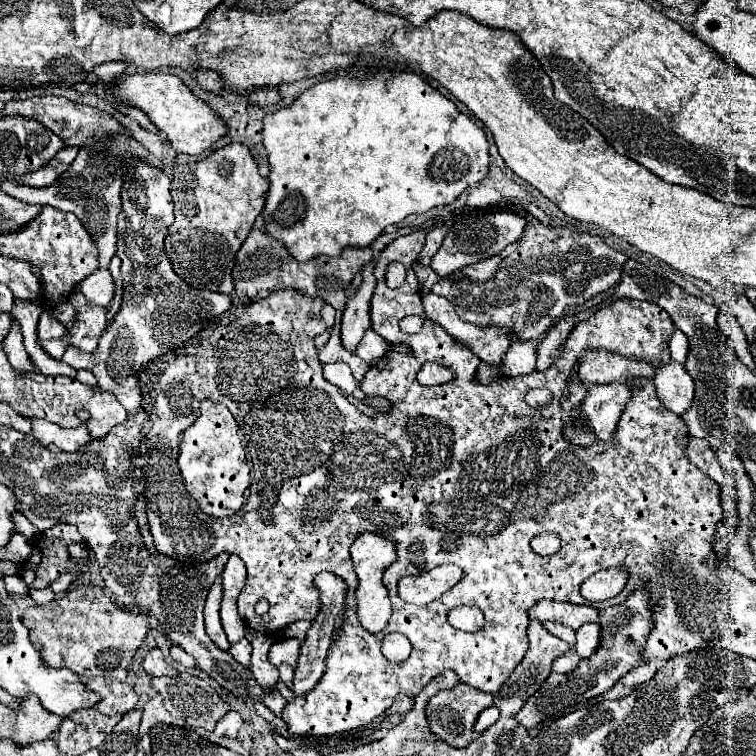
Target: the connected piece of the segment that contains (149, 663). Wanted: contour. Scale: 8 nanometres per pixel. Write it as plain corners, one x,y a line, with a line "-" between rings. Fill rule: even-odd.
154,647
154,649
144,657
142,667
144,667
144,671
146,671
148,675
152,675
152,677
162,677
162,675
166,675
166,677
176,677
176,675
178,675
178,671
164,661
164,655
162,655
162,651
160,651
158,647

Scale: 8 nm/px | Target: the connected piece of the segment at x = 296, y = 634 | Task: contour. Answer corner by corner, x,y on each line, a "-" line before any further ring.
296,621
292,625
288,625
284,634
287,638
296,638
302,641
306,637
306,631
310,629
310,625
312,625
312,621

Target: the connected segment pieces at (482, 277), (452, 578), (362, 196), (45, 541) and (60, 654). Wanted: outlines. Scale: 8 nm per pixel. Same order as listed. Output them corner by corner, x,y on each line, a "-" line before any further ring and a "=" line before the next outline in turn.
496,255
496,257
492,257
492,259
474,263
474,265
466,267
466,269
462,269
462,275
466,275
466,277
468,277
470,281
474,281
474,283
484,283
484,281
488,281
488,279
494,275
494,271
498,269
500,259
502,259
502,257
=
438,565
432,571
402,577
398,583
398,593
408,603
426,605
451,589
458,581
460,569
456,565
=
384,67
376,73
366,73
364,81
358,77
356,79
354,77
336,77
332,81
312,85
310,89
300,93
290,107
280,107
278,111
264,117
262,145
268,153
268,163
272,167
270,177
268,177
270,189
266,195
266,205
264,205
264,219
266,219
264,229
270,235
274,235
278,241
282,241
286,245
286,249
298,261
308,261
318,255
338,255
344,247
350,247
350,245
368,247
382,233
384,227
400,223
402,219
406,219
412,213
424,213
432,207
452,203
462,191
478,185
486,177
488,165
490,165
488,139
486,139
484,131
468,115
460,113
448,97
444,97
434,87
430,87
420,75
398,71
398,69
392,71
390,67
=
54,525
42,539
32,545
32,555
22,567
22,579
30,589
44,589
62,573
72,571
74,563
68,557
68,543
82,543
82,535
74,525
=
78,587
56,601
30,607
22,615
22,623
46,667
66,667
80,677
104,675
118,681
126,679
128,663
150,629
148,617
112,605
100,587

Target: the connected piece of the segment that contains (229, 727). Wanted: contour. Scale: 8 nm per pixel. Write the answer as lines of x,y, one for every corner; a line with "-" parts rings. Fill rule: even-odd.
230,711
224,719
218,721
214,733
218,737
236,737
238,731
240,731
240,727
242,727
242,717
236,711

